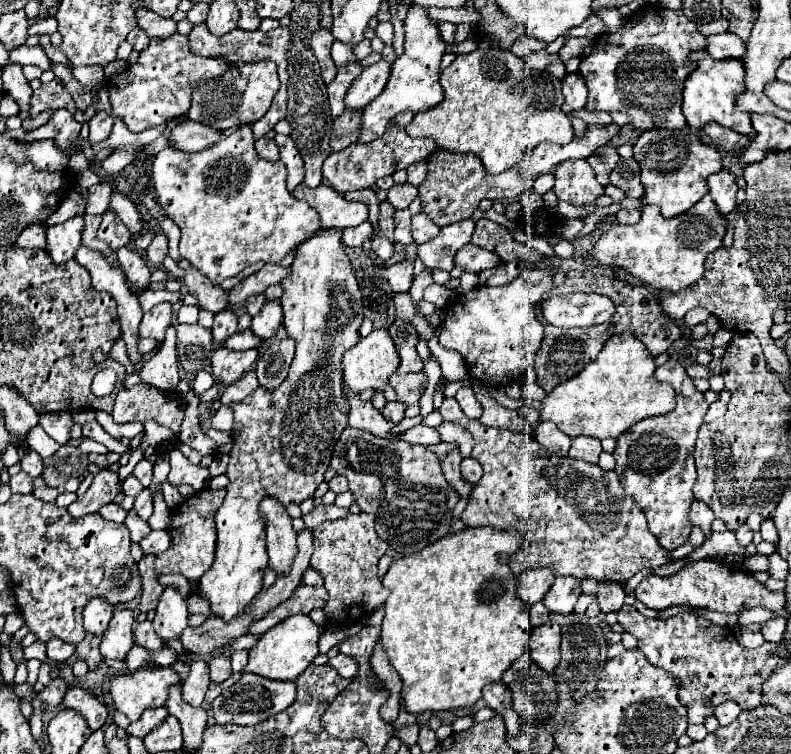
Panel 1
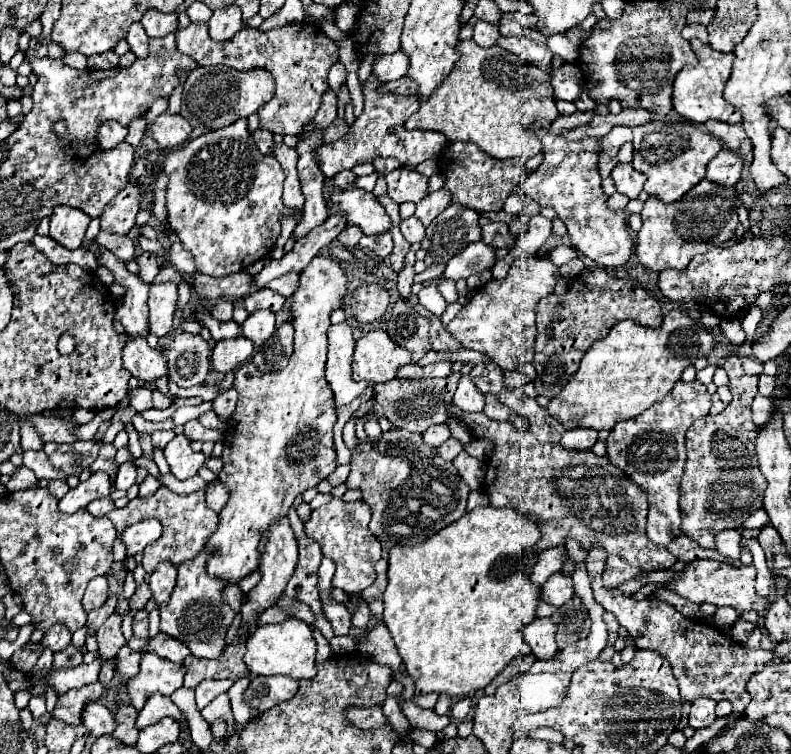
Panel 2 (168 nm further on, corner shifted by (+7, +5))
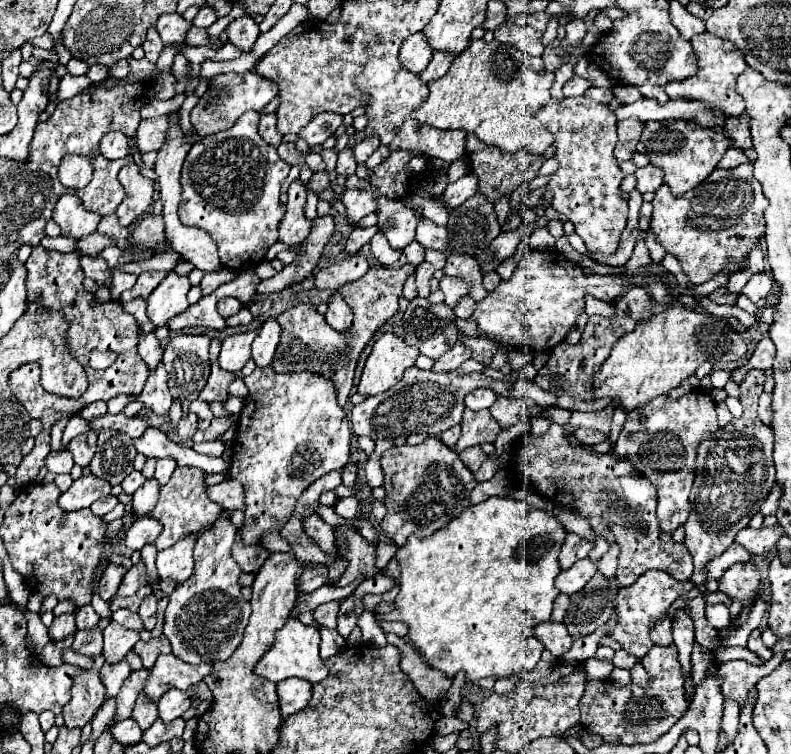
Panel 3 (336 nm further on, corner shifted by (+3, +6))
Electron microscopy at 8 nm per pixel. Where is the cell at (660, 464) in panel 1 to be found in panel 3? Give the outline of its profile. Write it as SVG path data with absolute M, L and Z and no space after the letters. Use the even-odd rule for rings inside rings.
M692 391L680 399L670 399L660 395L638 411L630 411L620 437L614 445L614 455L630 461L634 469L642 473L658 491L658 523L662 533L672 533L676 527L684 525L690 515L690 487L694 481L694 459L696 447L706 433L718 429L716 403L706 391Z

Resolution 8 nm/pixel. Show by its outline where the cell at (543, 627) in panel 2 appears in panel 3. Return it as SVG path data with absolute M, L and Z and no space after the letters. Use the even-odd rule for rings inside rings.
M540 623L534 627L534 635L538 637L538 641L554 655L554 657L562 657L566 651L570 651L572 647L572 639L566 631L564 623Z

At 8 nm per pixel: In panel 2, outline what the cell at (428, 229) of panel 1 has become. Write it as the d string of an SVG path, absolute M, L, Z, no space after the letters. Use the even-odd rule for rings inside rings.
M440 188L416 204L416 216L424 226L428 226L442 210L446 210L446 206L450 206L450 200L452 194L446 188Z

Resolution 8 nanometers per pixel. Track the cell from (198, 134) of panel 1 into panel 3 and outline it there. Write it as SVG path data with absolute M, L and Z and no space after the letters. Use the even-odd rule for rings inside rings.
M160 115L156 119L142 121L136 131L136 145L140 153L158 151L168 141L168 129L170 129L168 115Z

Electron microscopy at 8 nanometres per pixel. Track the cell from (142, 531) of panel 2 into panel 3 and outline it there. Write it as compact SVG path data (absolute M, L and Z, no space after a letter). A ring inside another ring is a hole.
M142 517L142 519L136 519L134 525L126 531L124 543L126 543L128 549L138 551L146 543L154 543L160 533L162 533L162 523L160 521L150 519L150 517Z

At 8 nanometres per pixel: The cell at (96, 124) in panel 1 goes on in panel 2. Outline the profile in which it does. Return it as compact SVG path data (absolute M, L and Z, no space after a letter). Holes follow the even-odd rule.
M106 122L100 126L100 132L98 132L98 142L102 148L110 150L110 148L116 148L120 142L124 142L128 130L124 126L120 126L118 122Z

